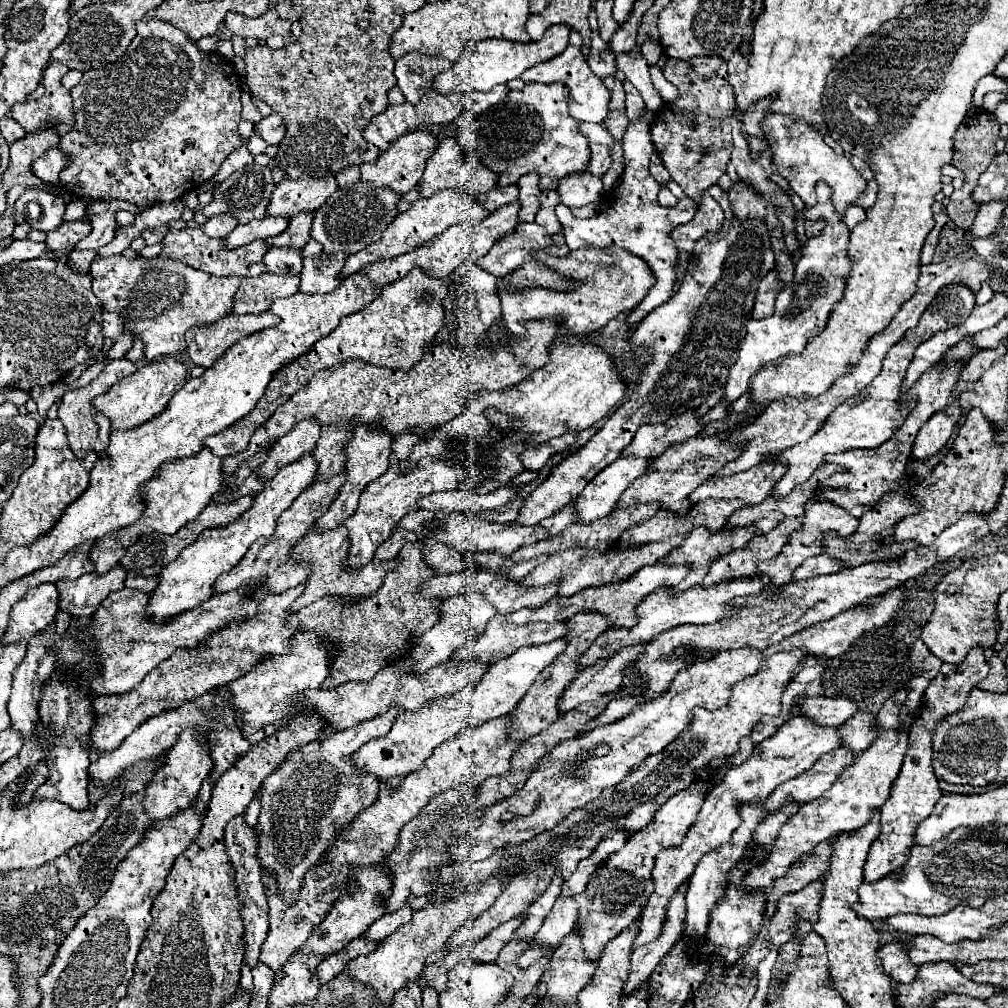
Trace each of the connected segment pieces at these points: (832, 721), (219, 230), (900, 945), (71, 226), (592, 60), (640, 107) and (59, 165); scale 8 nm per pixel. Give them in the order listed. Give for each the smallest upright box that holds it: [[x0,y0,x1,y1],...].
[[802,697,856,727],[202,213,236,237],[876,941,916,983],[46,221,90,261],[588,33,618,79],[624,81,646,123],[32,149,68,185]]

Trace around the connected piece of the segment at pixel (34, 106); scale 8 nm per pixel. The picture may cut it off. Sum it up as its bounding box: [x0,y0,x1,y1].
[12,61,74,133]

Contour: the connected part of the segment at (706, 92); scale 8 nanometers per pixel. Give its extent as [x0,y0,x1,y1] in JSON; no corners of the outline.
[650,57,736,205]

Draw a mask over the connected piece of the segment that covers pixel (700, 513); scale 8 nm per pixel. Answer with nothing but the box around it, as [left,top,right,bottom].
[688,499,744,529]

